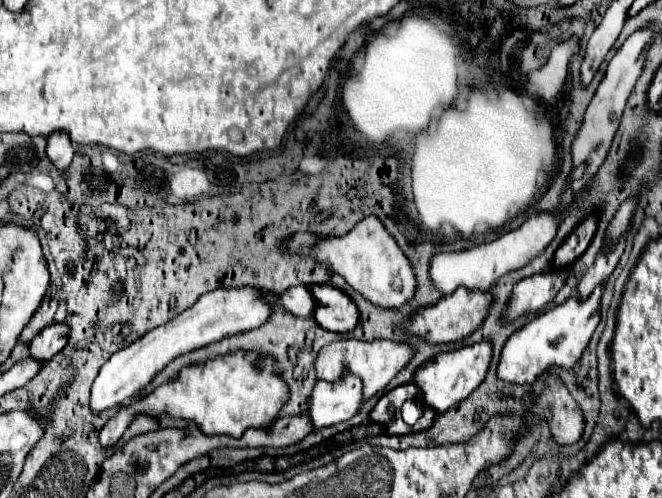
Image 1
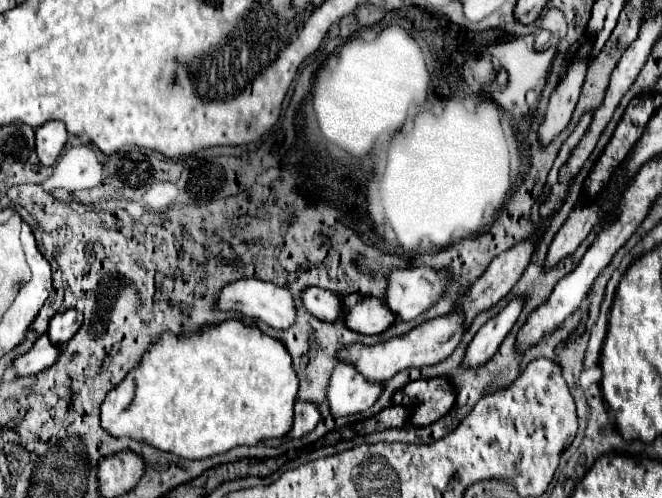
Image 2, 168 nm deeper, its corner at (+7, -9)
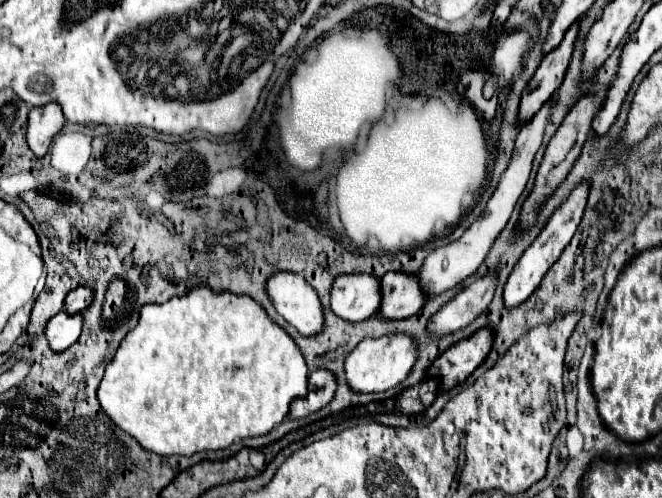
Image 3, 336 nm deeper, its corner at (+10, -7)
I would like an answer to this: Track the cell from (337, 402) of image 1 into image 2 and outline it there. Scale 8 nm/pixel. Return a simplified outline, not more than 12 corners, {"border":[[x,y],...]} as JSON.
{"border":[[339,363],[329,379],[333,417],[367,411],[381,383],[367,383],[353,365]]}

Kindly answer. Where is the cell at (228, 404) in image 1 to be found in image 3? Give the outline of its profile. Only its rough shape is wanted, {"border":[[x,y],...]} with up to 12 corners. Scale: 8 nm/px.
{"border":[[252,297],[140,309],[98,387],[148,451],[270,433],[308,393]]}

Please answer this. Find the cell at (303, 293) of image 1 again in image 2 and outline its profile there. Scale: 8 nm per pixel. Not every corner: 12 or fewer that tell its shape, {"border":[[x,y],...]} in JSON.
{"border":[[307,287],[301,303],[315,319],[341,319],[341,297]]}

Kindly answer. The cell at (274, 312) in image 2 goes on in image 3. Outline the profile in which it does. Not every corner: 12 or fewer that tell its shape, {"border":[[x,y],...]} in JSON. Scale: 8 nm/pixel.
{"border":[[274,273],[276,311],[302,335],[324,331],[324,309],[308,281]]}

